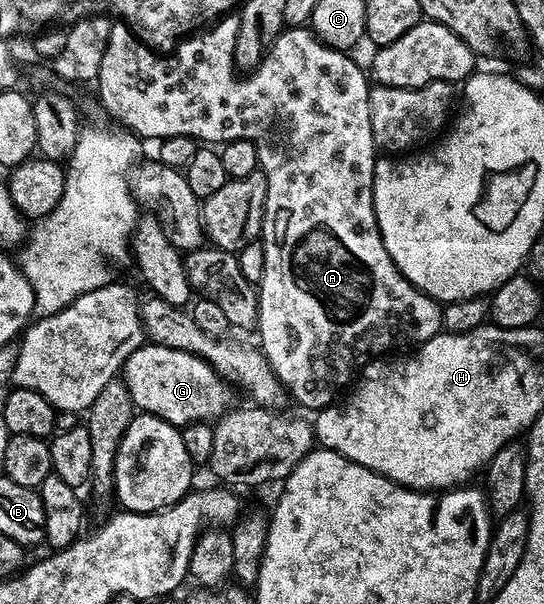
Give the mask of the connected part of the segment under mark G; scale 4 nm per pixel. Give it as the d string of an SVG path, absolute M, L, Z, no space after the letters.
M150 341L144 342L124 361L121 370L121 381L127 386L129 397L140 412L155 415L180 429L196 421L218 420L232 410L233 407L233 403L231 403L231 394L233 394L231 384L224 381L201 357L181 349L162 347Z

